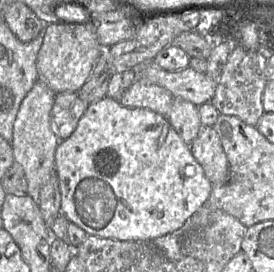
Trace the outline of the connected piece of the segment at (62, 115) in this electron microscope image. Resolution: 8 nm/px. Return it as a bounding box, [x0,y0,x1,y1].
[52,92,88,140]

